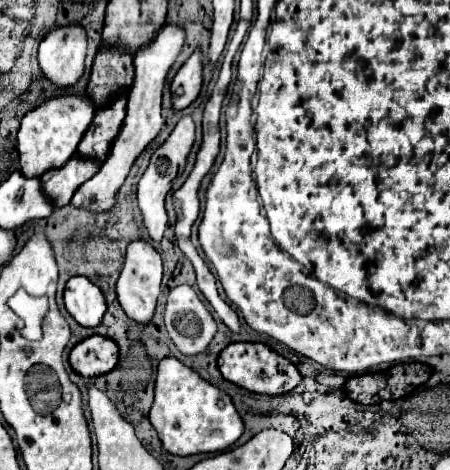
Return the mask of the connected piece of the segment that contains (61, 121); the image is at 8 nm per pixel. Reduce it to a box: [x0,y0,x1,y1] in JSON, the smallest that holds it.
[17,90,95,178]

